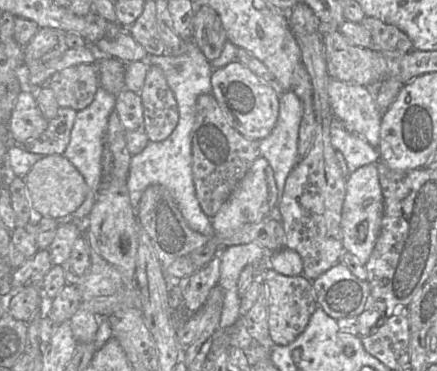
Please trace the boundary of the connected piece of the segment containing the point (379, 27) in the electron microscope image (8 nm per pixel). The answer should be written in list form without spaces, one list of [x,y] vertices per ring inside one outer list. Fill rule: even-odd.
[[[364,16],[360,23],[370,31],[374,49],[403,54],[414,50],[410,38],[398,27],[369,16]]]

